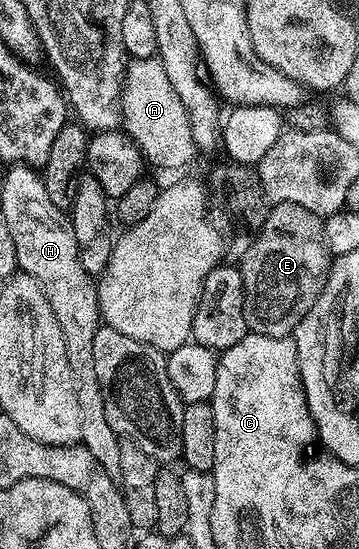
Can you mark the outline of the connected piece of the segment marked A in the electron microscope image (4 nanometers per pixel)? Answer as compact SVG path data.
M156 57L132 61L127 66L119 110L123 130L139 147L149 166L178 169L186 166L198 152L188 112L182 107L182 99L178 99L170 79L166 79L162 63Z

